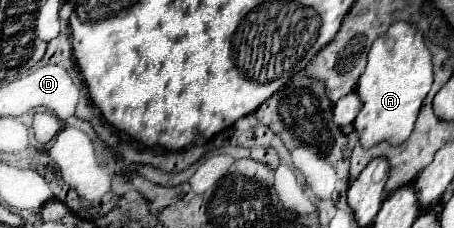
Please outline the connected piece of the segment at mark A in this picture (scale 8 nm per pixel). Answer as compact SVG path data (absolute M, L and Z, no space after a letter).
M407 21L391 23L391 27L373 41L365 71L357 83L357 95L361 97L363 107L353 123L363 147L373 147L381 141L397 145L411 135L417 113L433 83L431 59L433 57L423 41L423 33L417 25Z

